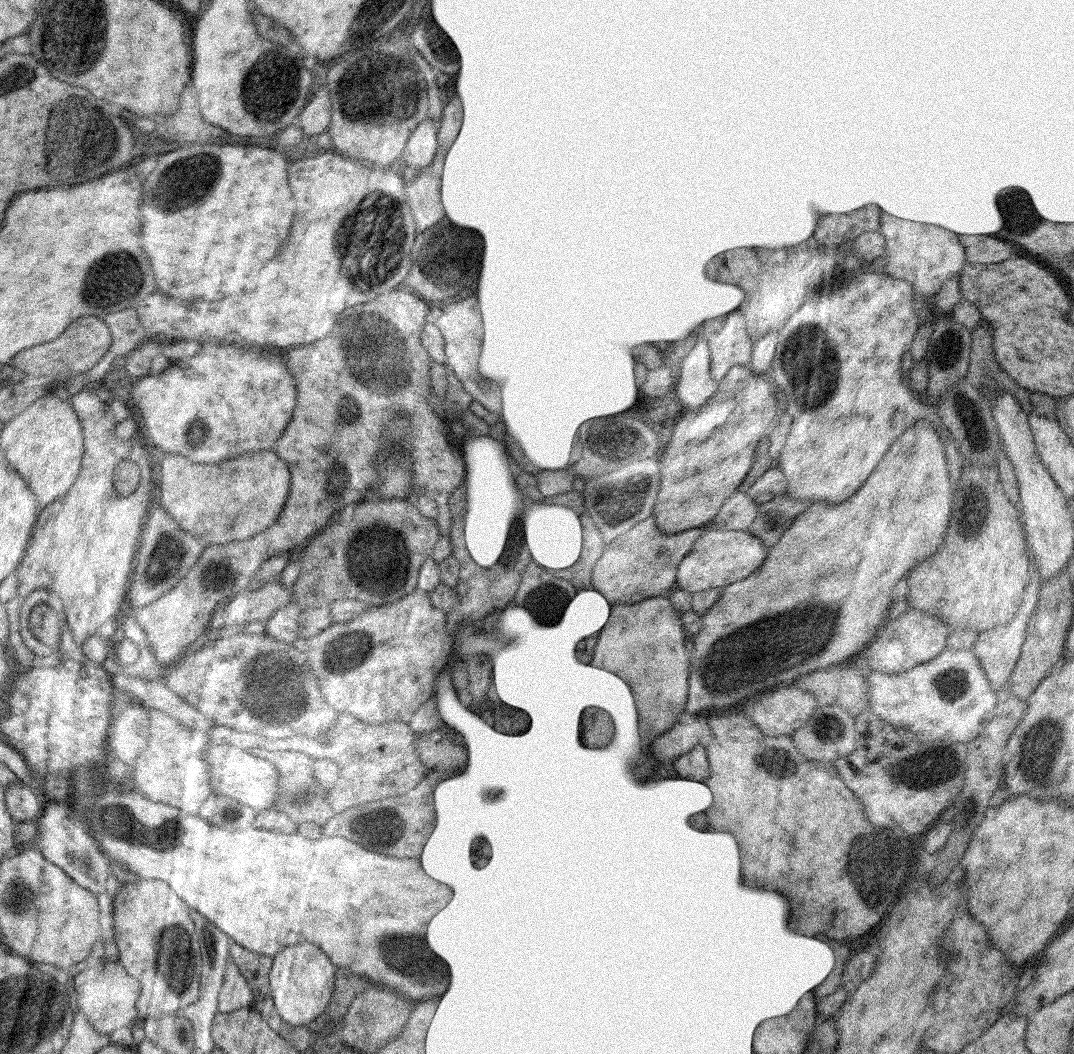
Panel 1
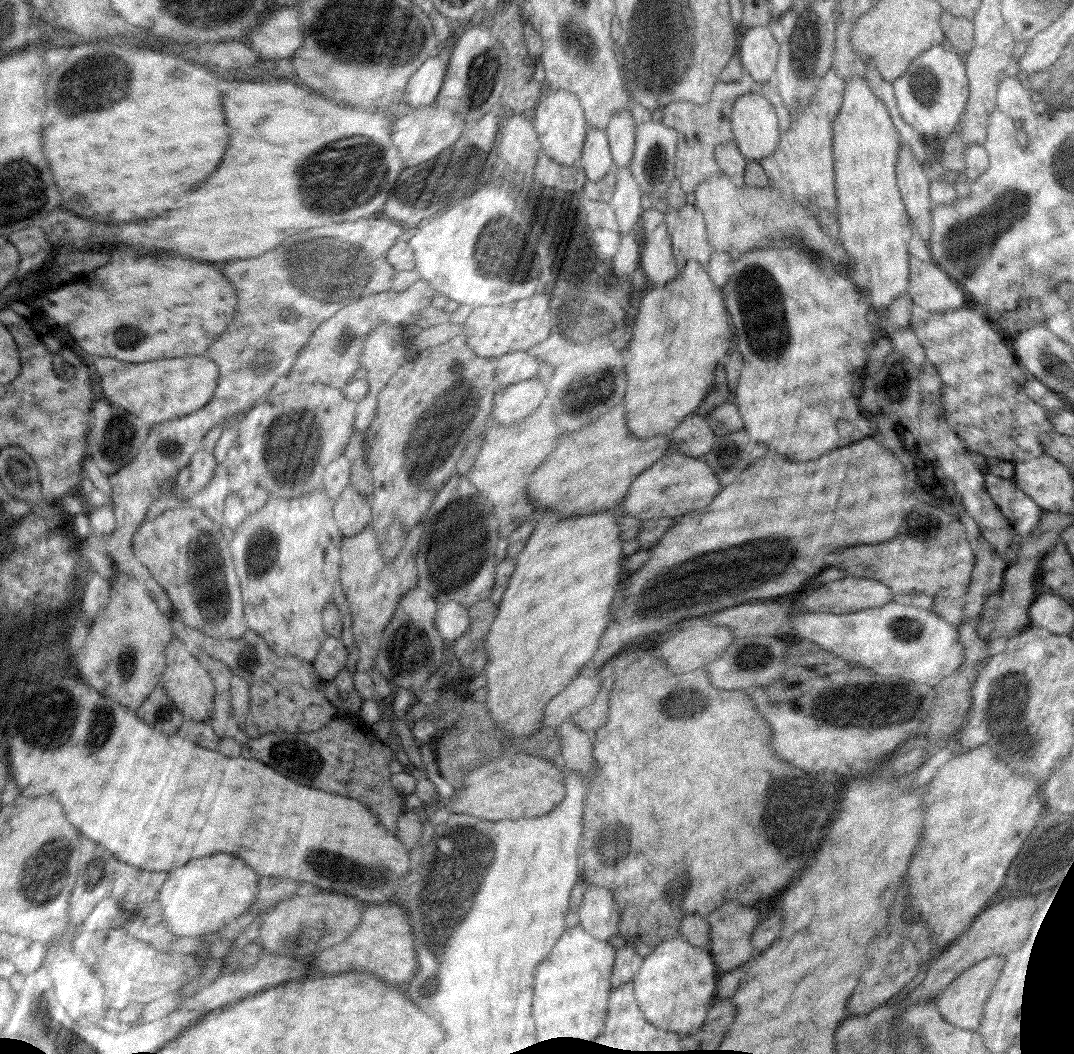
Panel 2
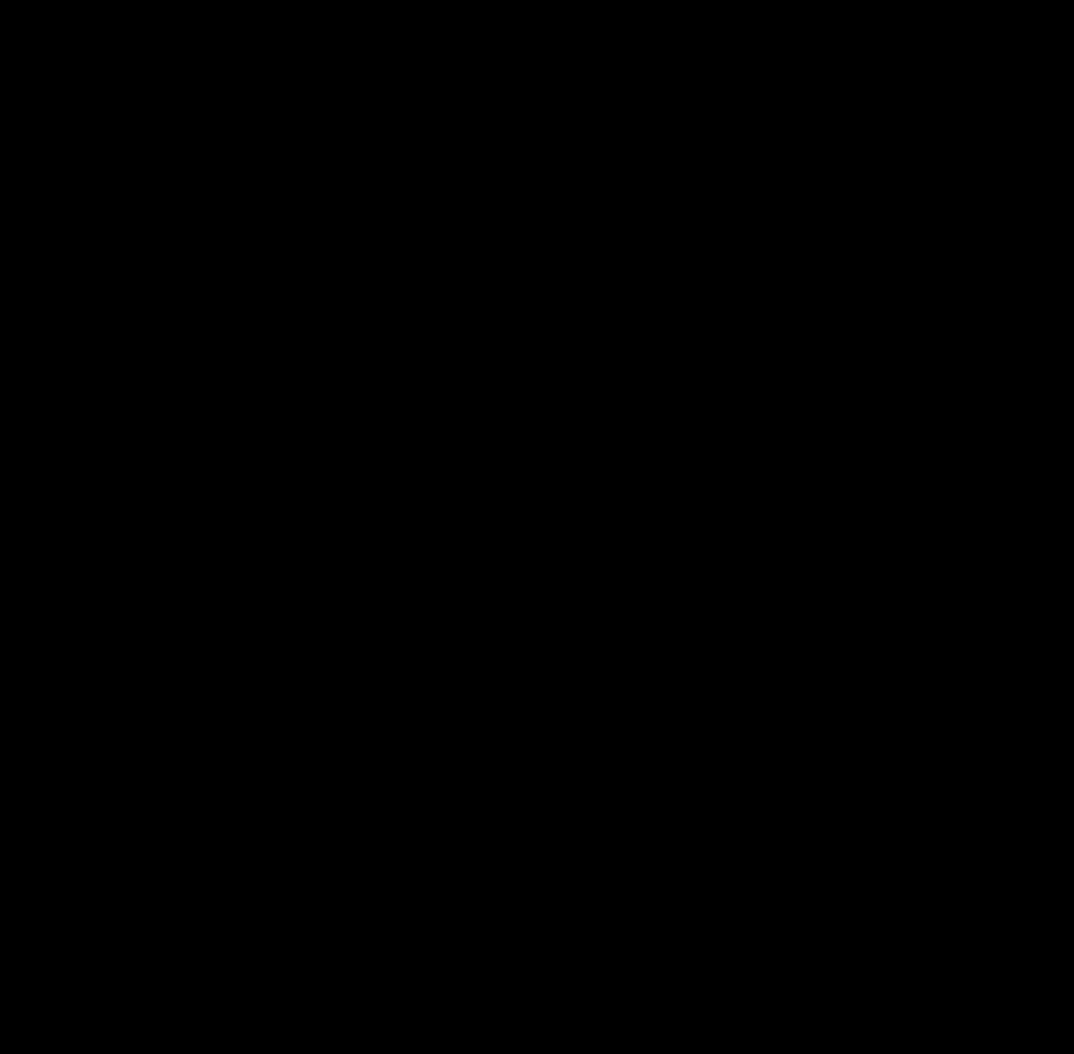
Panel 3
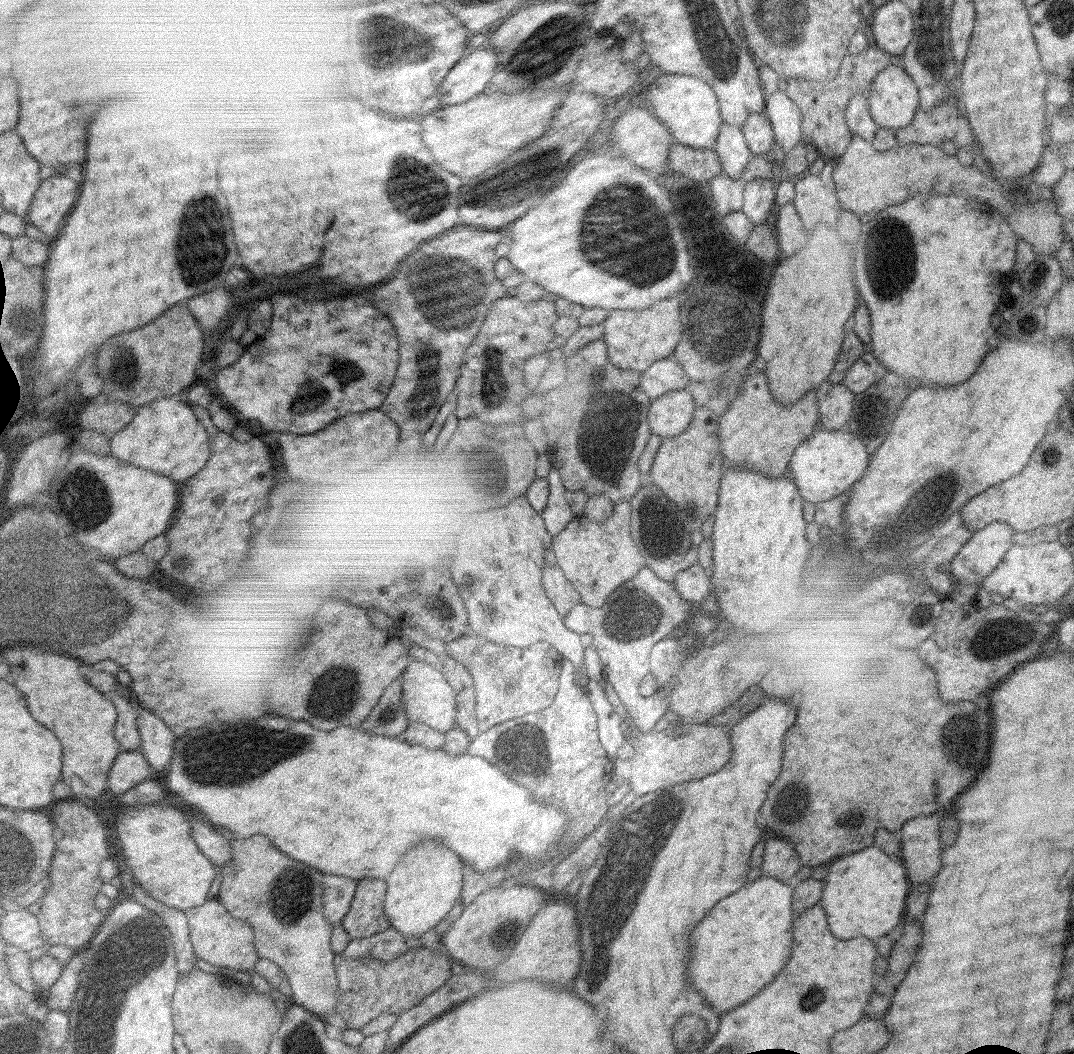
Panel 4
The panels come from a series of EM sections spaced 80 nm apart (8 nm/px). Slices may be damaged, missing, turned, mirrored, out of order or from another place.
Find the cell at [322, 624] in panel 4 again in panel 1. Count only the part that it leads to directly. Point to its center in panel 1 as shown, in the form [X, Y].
[174, 776]

